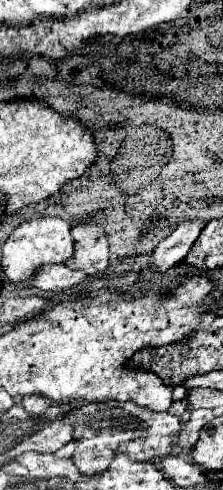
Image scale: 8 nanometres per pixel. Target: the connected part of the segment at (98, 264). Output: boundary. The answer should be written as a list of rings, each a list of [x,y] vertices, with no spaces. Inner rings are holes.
[[[79,224],[71,228],[75,242],[73,256],[65,262],[73,270],[81,270],[87,276],[101,276],[105,272],[105,262],[109,254],[109,244],[105,230],[97,224]]]

